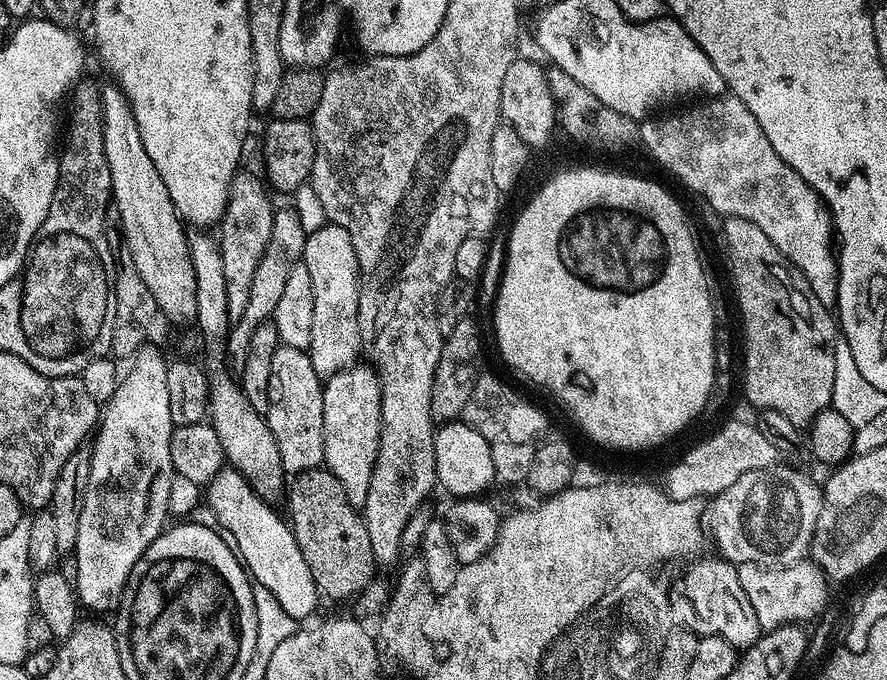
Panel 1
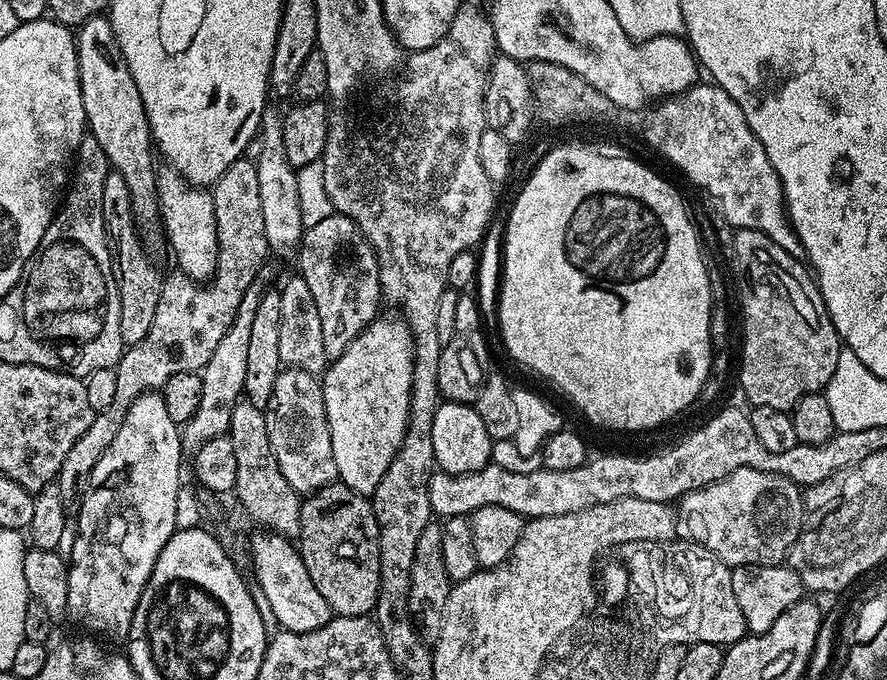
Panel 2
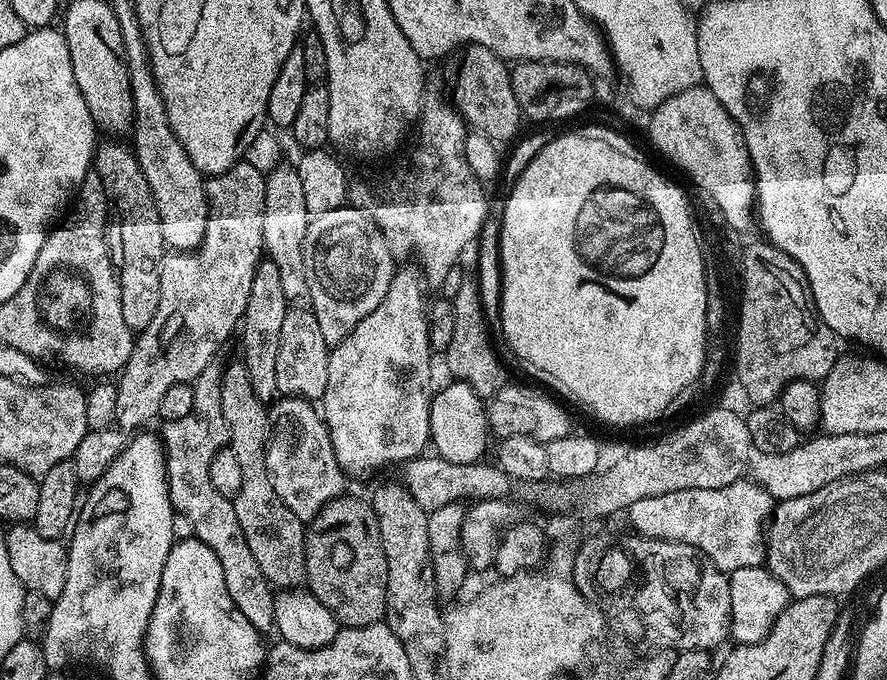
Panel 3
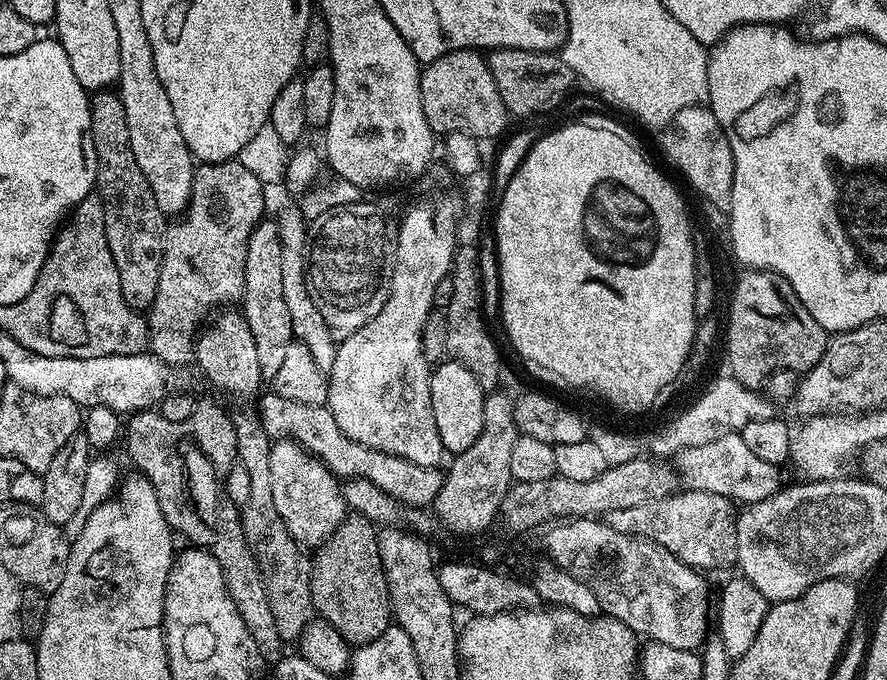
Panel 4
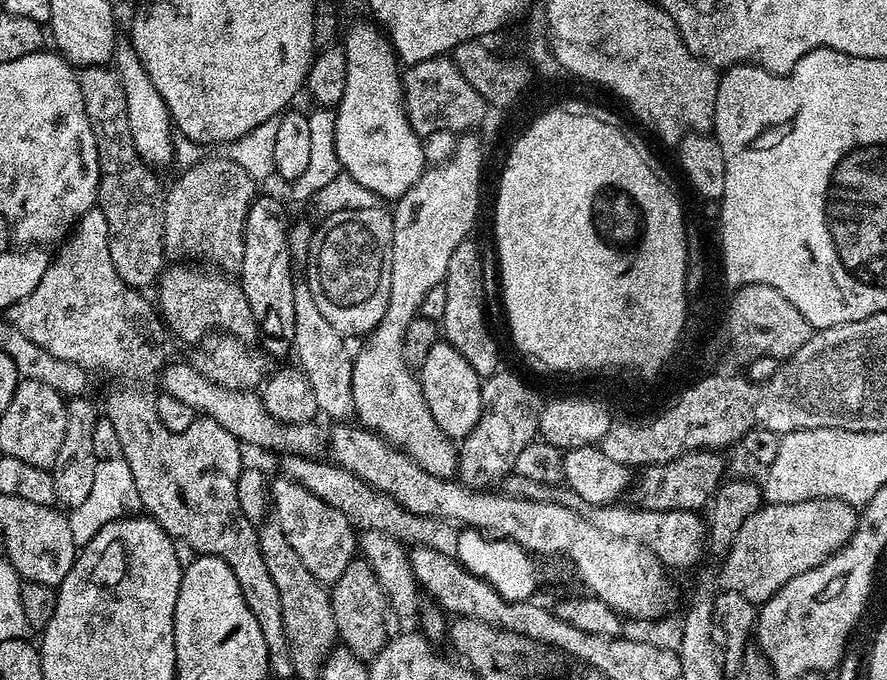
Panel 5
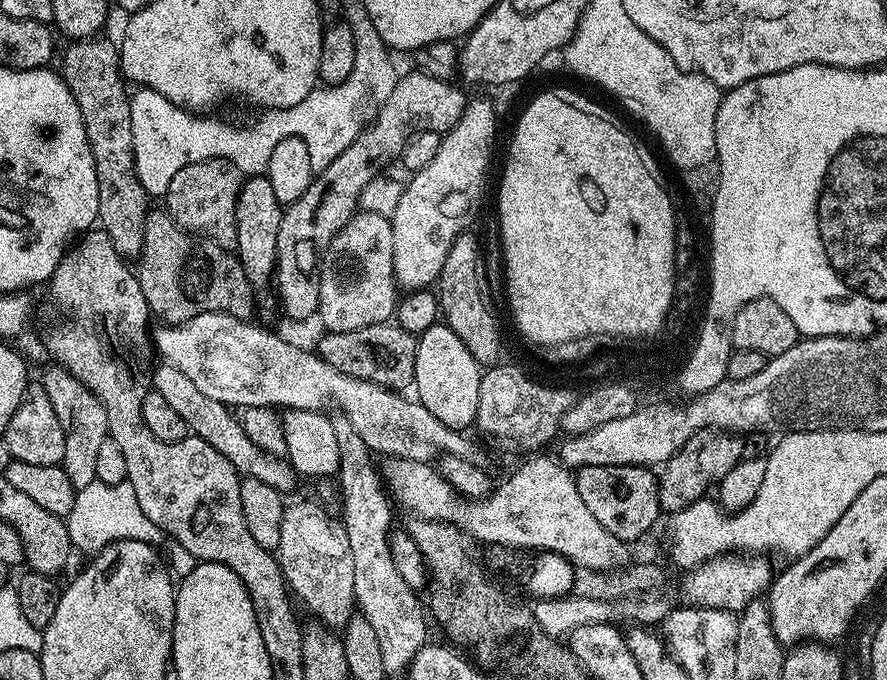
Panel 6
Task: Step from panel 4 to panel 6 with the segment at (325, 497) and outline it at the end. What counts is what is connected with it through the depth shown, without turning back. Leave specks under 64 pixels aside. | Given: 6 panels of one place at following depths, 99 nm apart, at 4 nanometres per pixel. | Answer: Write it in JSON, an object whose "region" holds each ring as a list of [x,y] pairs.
{"region":[[[289,503],[282,514],[281,541],[278,542],[274,555],[280,561],[280,569],[284,581],[288,583],[289,593],[299,603],[301,600],[316,615],[313,617],[325,627],[333,630],[344,629],[357,605],[354,594],[354,558],[350,555],[350,538],[346,538],[343,523],[337,517],[335,520],[316,504]]]}

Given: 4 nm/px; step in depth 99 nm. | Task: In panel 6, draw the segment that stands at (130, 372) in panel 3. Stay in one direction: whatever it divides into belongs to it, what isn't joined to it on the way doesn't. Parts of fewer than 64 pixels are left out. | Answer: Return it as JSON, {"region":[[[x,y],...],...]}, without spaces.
{"region":[[[208,160],[185,166],[170,181],[162,197],[163,207],[174,218],[174,222],[188,232],[205,236],[218,246],[235,249],[238,238],[236,207],[242,175],[238,168],[224,160]]]}

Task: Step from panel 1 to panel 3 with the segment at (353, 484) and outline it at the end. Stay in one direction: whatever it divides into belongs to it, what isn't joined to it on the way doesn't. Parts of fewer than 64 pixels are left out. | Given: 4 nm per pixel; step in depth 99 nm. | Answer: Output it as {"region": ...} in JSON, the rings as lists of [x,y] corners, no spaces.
{"region":[[[397,267],[390,282],[390,290],[386,290],[386,298],[383,302],[378,306],[374,306],[374,310],[370,310],[370,314],[366,314],[366,318],[362,318],[362,322],[358,322],[358,326],[354,326],[352,333],[342,343],[335,345],[328,353],[330,374],[326,378],[326,394],[322,401],[322,415],[324,423],[328,425],[328,433],[330,434],[330,442],[334,446],[334,454],[338,458],[341,468],[348,474],[352,474],[352,472],[376,472],[379,468],[386,467],[387,464],[403,465],[409,460],[415,460],[430,444],[430,406],[434,395],[434,387],[432,388],[432,359],[434,359],[434,353],[428,344],[426,300],[424,304],[424,288],[426,289],[426,284],[422,279],[419,267],[411,267]]]}

